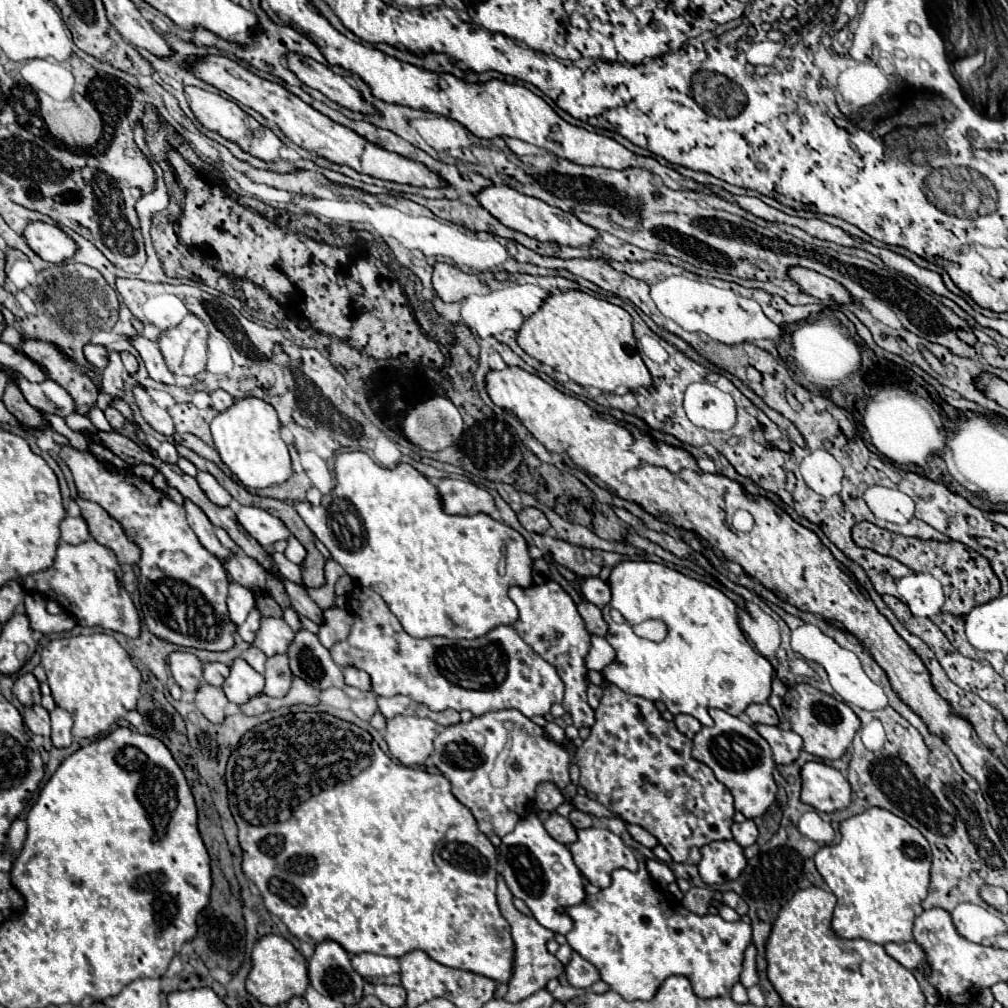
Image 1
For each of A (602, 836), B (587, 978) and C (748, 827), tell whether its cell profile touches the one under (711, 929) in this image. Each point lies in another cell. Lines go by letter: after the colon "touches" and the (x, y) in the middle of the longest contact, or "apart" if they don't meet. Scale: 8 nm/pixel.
A: touches (619, 868)
B: touches (589, 962)
C: apart

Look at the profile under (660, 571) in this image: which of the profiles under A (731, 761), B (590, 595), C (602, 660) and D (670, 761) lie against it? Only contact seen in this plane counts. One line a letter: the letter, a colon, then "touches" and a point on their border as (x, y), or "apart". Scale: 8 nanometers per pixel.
A: touches (722, 710)
B: touches (610, 595)
C: touches (614, 652)
D: touches (633, 694)

